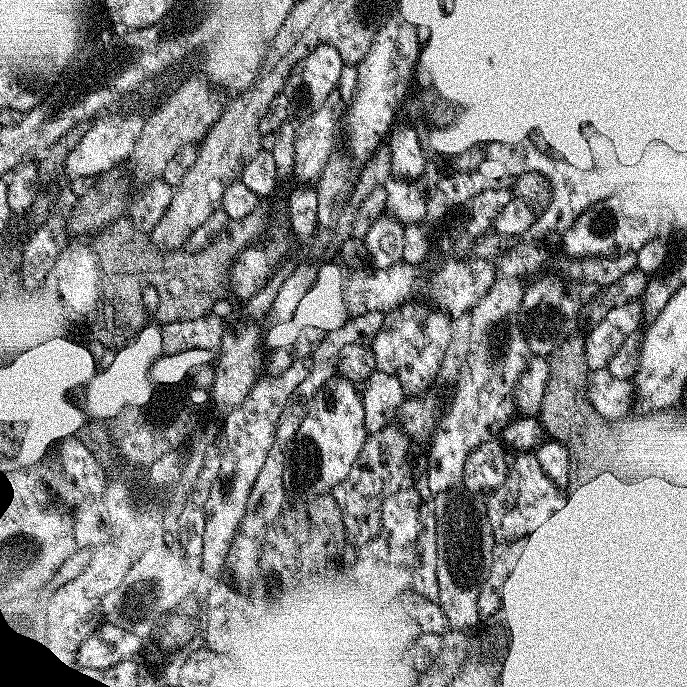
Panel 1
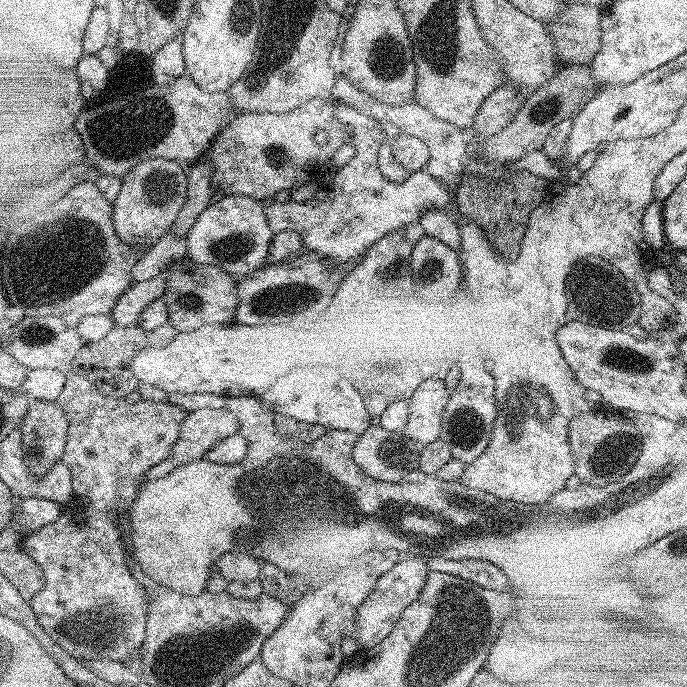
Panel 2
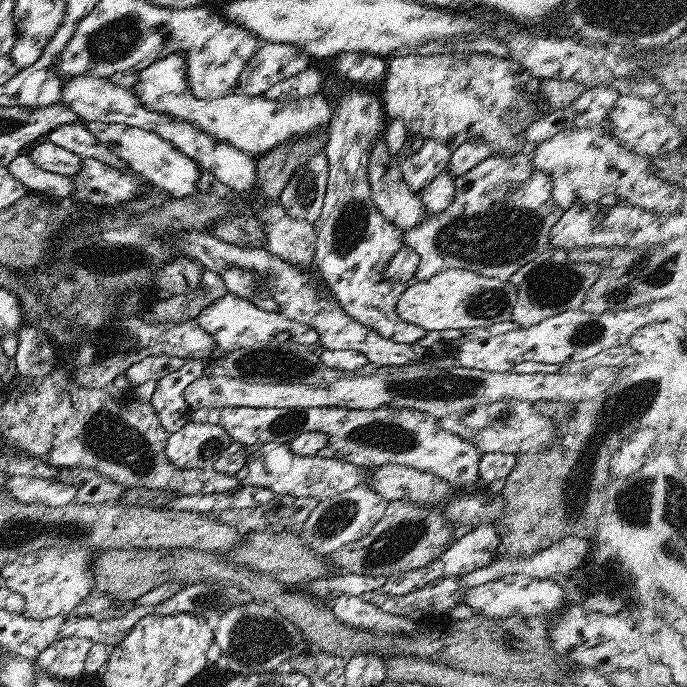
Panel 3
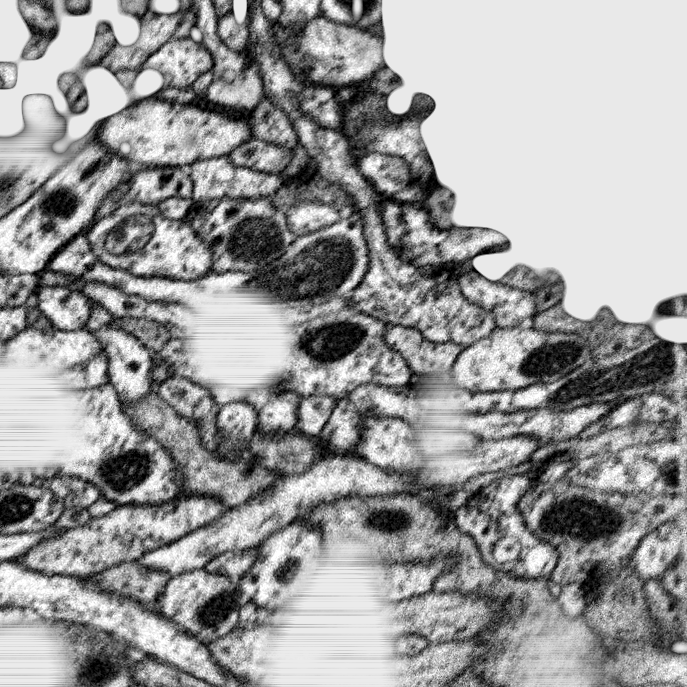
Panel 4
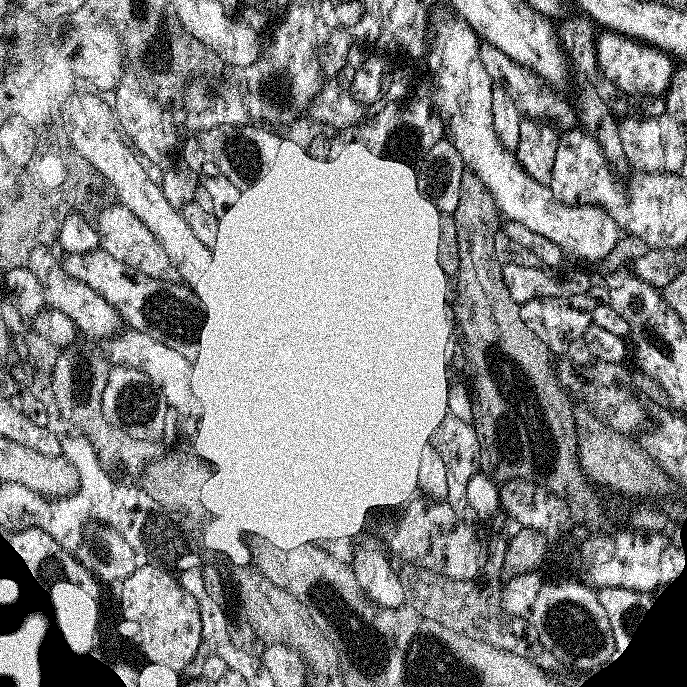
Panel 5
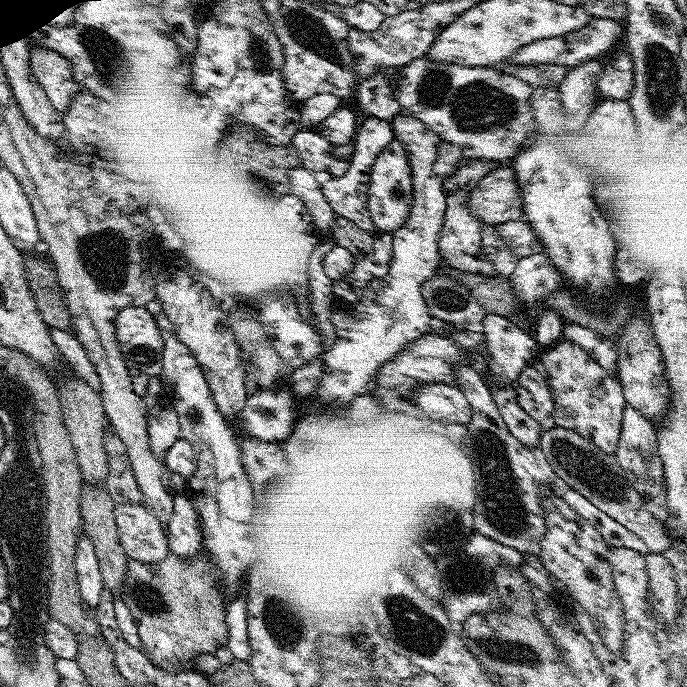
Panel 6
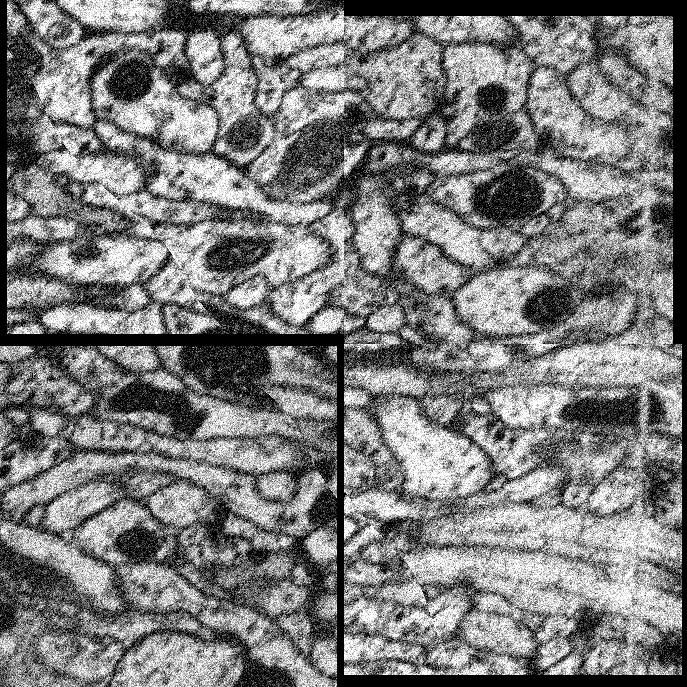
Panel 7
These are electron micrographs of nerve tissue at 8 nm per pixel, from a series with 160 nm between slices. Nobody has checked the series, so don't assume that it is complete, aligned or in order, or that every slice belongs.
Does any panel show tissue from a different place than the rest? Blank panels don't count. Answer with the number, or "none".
2

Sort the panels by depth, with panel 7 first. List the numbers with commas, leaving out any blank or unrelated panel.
7, 4, 1, 6, 3, 5

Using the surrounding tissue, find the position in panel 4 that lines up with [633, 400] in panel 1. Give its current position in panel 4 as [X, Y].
[285, 135]

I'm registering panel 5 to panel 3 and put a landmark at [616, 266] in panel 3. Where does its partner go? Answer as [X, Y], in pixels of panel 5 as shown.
[176, 36]

